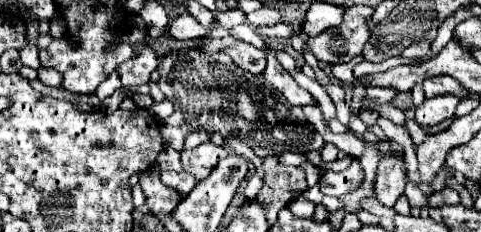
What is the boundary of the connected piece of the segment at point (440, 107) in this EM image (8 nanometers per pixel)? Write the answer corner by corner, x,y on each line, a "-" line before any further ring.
443,94
443,96
427,98
421,106
417,106
415,120
421,126
435,126
435,124
443,122
445,118
451,118
453,116
459,100
461,98
455,96
455,94

